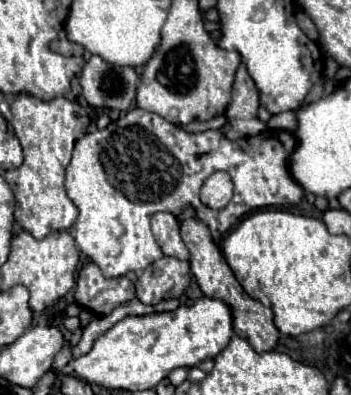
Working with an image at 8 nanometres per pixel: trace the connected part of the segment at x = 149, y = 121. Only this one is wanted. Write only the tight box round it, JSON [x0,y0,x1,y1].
[66,107,304,277]

